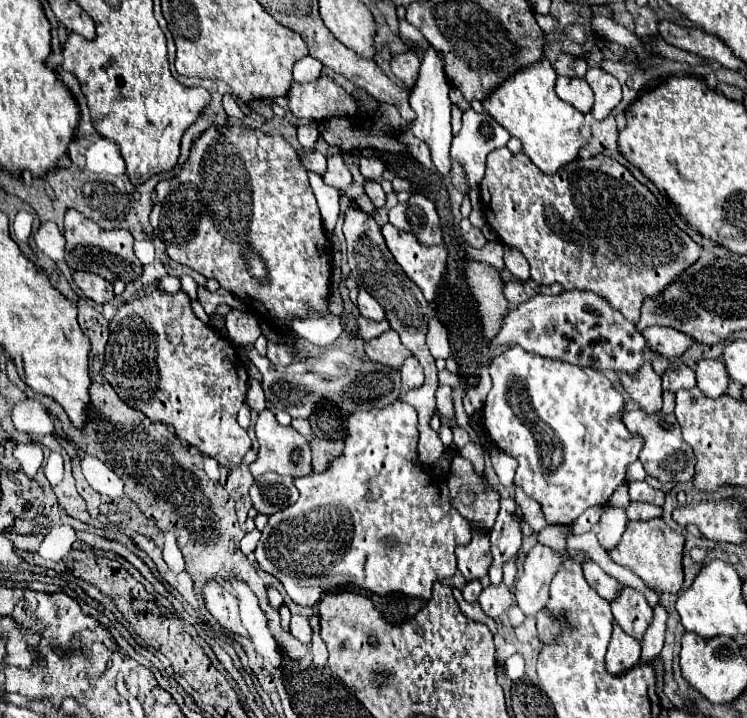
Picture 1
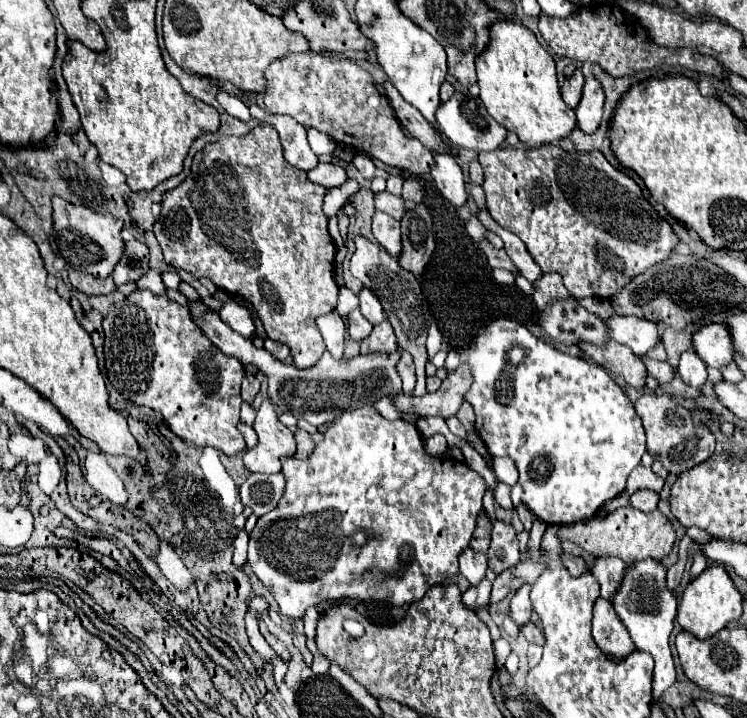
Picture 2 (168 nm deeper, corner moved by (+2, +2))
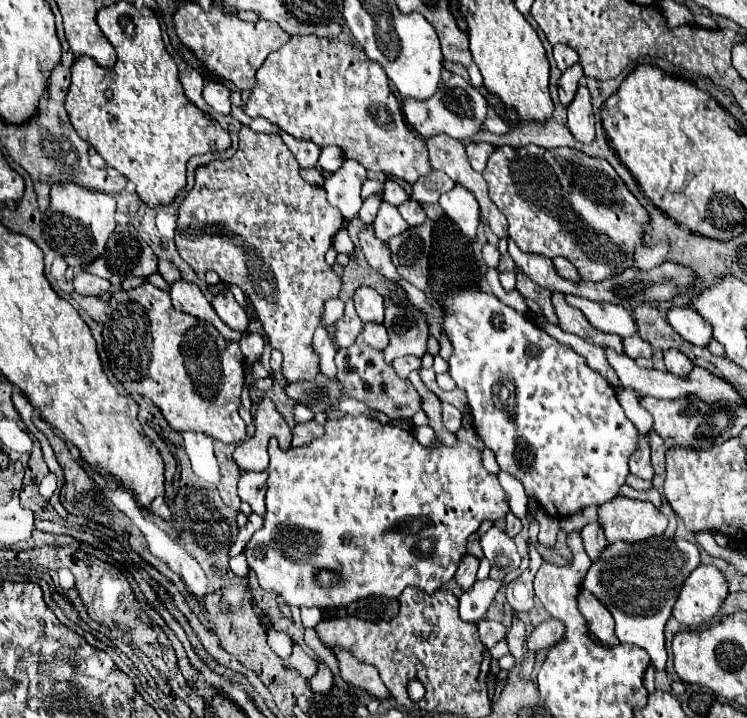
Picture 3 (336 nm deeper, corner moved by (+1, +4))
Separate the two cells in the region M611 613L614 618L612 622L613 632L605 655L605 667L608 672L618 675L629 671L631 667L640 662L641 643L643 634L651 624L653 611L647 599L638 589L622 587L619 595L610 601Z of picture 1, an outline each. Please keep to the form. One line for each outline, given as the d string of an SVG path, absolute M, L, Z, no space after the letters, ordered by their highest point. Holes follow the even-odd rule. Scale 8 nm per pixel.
M622 587L609 606L614 621L617 621L621 629L637 641L641 641L654 616L644 594L638 592L638 589Z
M617 621L612 622L613 632L605 655L608 672L618 675L629 671L640 662L641 643L621 629Z

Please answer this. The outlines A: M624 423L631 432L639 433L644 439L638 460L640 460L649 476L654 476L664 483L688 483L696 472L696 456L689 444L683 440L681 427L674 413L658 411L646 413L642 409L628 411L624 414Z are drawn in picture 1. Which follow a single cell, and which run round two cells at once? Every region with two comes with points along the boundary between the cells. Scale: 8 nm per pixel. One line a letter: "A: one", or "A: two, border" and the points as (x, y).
A: one

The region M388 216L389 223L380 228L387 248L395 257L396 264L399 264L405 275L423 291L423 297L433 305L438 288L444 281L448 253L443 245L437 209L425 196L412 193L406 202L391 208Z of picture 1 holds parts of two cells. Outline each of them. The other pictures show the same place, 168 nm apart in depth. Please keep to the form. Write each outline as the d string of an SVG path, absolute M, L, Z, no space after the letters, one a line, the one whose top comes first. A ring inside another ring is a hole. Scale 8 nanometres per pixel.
M412 193L406 202L389 210L388 221L395 228L410 232L421 244L442 245L440 217L433 203L425 196Z
M390 223L384 224L380 231L383 234L387 248L391 251L391 255L395 257L396 264L399 264L405 275L423 291L423 297L426 297L427 301L433 305L438 288L440 288L440 284L444 281L447 267L448 252L445 246L443 244L433 246L421 244L410 232L397 229Z

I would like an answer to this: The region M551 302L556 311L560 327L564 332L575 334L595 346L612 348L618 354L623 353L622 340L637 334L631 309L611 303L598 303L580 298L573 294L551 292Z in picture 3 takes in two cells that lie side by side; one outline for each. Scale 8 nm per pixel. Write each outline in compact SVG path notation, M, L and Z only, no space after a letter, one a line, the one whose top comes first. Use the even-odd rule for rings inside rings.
M551 292L551 302L556 311L560 327L564 332L575 334L595 346L612 348L618 354L623 353L622 338L594 328L586 317L565 300L563 292Z
M573 294L565 295L569 306L573 306L586 317L586 320L602 332L627 338L637 334L631 309L611 303L598 303Z

